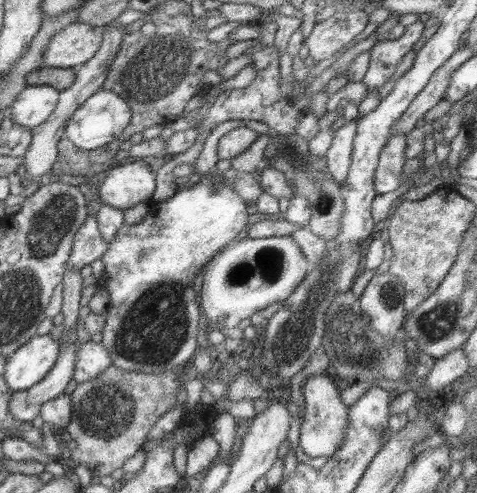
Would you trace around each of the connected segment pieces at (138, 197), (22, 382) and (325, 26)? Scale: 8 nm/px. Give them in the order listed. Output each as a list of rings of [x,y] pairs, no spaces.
[[[132,159],[129,164],[123,162],[120,165],[111,167],[107,172],[105,180],[97,189],[98,199],[101,205],[124,211],[141,202],[150,202],[155,191],[155,172],[152,172],[149,166],[141,160]]]
[[[33,335],[5,361],[3,378],[11,391],[27,390],[37,384],[55,364],[59,342],[51,335]]]
[[[351,9],[335,11],[325,21],[314,24],[309,36],[303,40],[308,55],[315,61],[333,56],[365,28],[367,18],[363,9]]]

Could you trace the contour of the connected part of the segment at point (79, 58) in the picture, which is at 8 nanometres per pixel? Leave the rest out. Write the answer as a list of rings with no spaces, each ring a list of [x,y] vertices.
[[[73,21],[49,37],[43,47],[43,65],[53,68],[72,68],[87,62],[99,48],[102,27]]]

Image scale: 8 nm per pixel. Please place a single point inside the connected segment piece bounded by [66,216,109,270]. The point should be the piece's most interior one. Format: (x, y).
(87, 245)

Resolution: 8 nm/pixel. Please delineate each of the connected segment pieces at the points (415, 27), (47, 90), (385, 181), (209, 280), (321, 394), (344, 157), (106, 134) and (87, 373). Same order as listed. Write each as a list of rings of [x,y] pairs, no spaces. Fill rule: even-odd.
[[[417,21],[404,27],[403,34],[397,39],[386,39],[386,36],[371,46],[367,70],[361,81],[372,89],[383,86],[391,78],[397,63],[404,54],[411,50],[411,46],[421,38],[425,24]]]
[[[31,85],[23,88],[8,106],[11,120],[25,128],[39,126],[55,108],[59,91],[47,85]]]
[[[396,135],[386,141],[378,157],[376,172],[373,176],[375,195],[385,194],[398,188],[401,168],[405,163],[406,135]]]
[[[241,235],[209,258],[201,270],[203,283],[198,306],[211,327],[225,331],[237,326],[243,318],[250,318],[258,310],[290,296],[310,266],[289,235],[259,239]]]
[[[330,373],[308,376],[301,387],[304,414],[299,430],[298,445],[301,446],[304,454],[310,456],[310,458],[324,456],[328,459],[333,456],[333,453],[339,447],[339,443],[343,441],[348,406],[341,401],[339,388],[340,384]]]
[[[355,119],[347,120],[334,132],[331,146],[325,154],[326,170],[338,186],[343,183],[350,168],[352,143],[357,128],[355,123]]]
[[[99,88],[71,113],[71,117],[65,123],[64,138],[77,149],[91,151],[118,138],[129,124],[129,118],[131,118],[129,105],[116,92]]]
[[[90,340],[79,343],[75,351],[75,369],[72,379],[77,383],[89,380],[105,371],[105,368],[111,364],[109,352],[100,342],[95,343]]]

